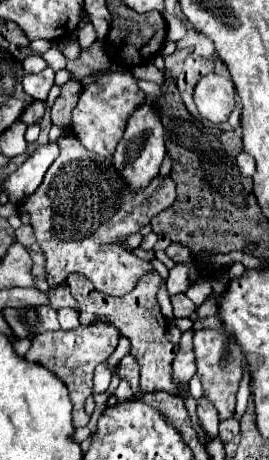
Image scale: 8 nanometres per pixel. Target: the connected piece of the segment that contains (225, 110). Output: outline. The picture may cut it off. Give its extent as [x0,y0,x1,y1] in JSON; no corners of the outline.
[193,74,235,124]

